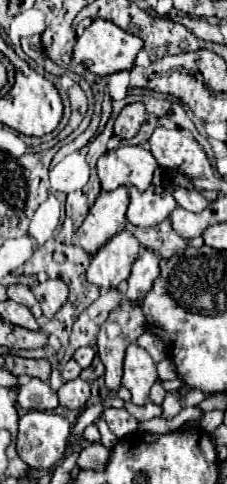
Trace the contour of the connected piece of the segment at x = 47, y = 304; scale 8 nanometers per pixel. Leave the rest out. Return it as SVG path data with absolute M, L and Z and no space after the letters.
M52 278L52 280L38 282L32 288L32 292L38 298L46 318L52 318L68 300L68 286L62 278Z

